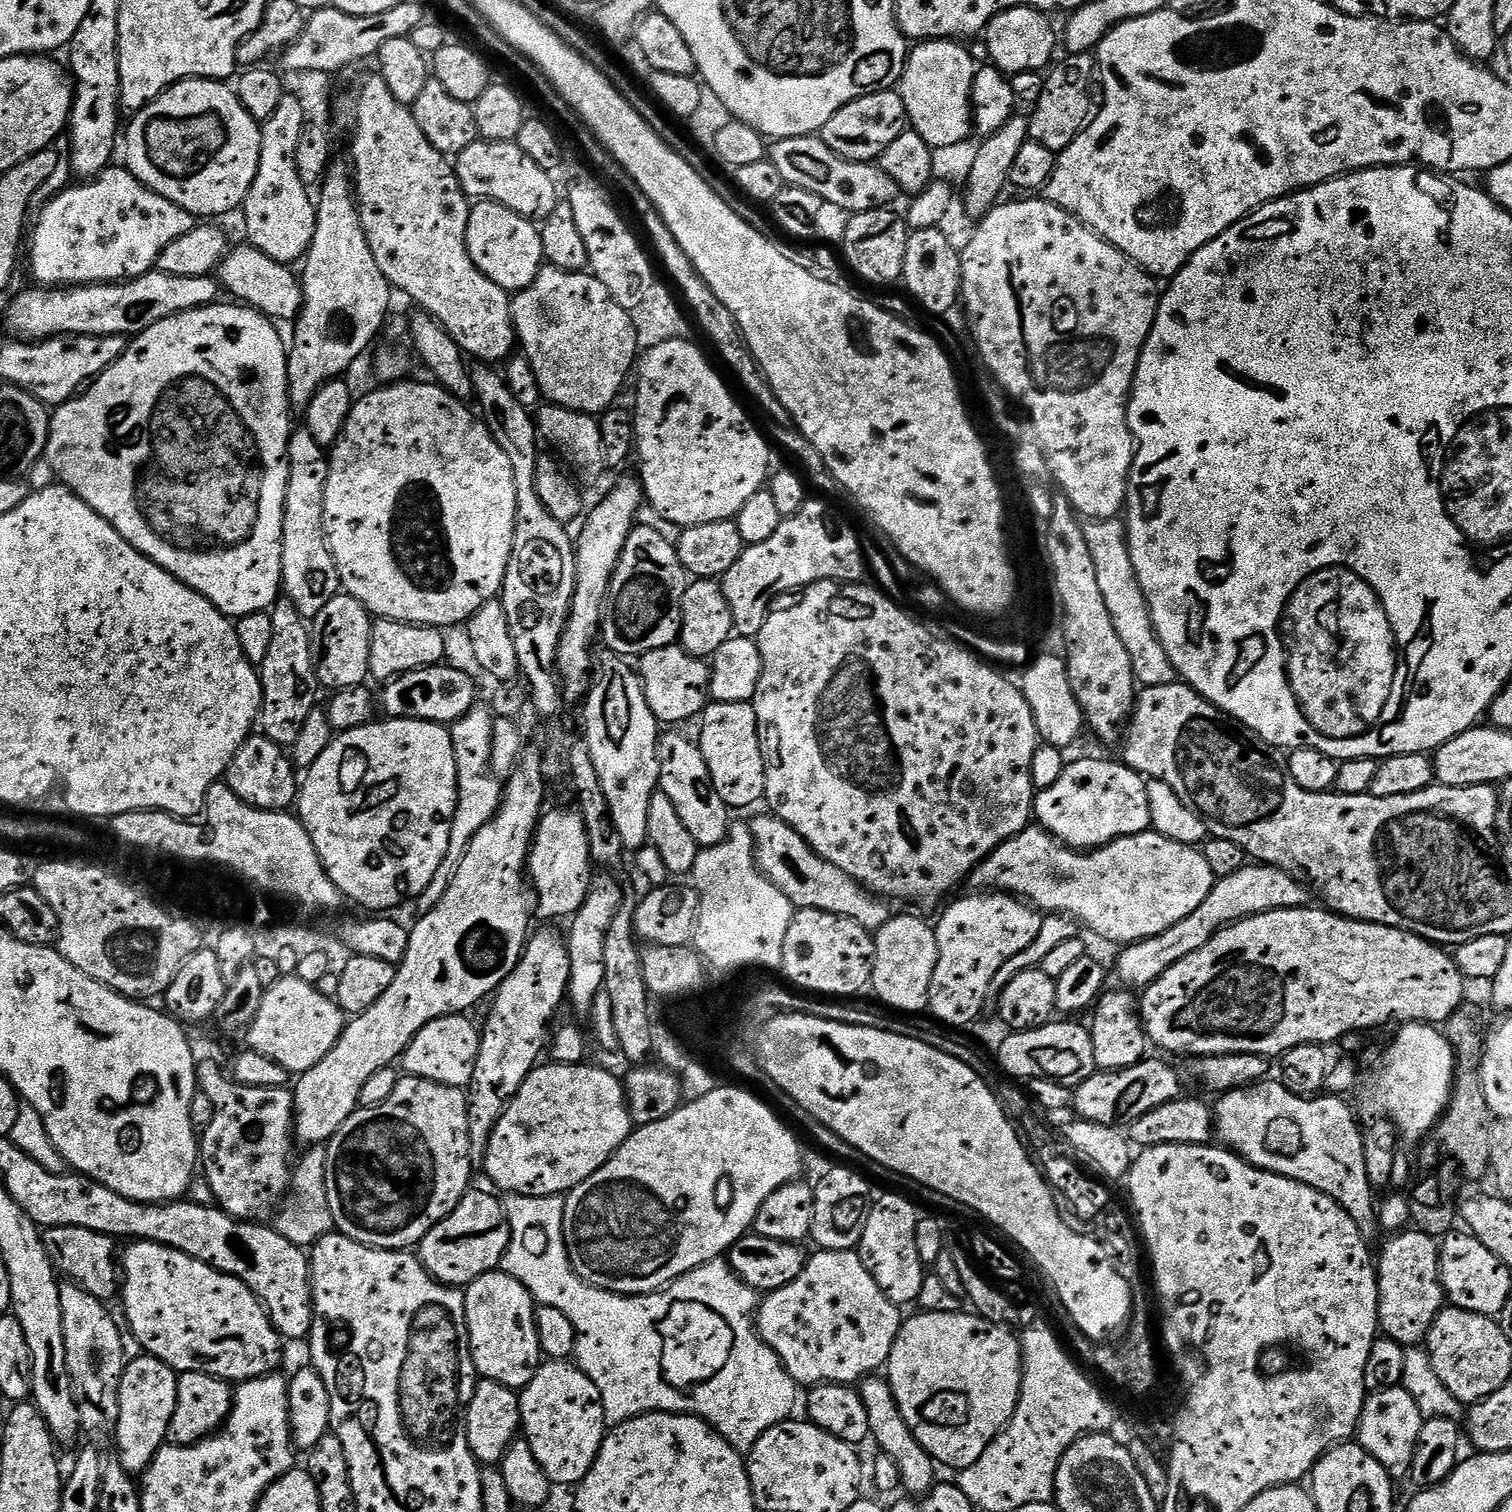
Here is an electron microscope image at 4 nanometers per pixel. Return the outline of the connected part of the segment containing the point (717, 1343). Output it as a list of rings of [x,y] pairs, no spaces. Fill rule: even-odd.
[[[515,1194],[509,1195],[503,1201],[504,1212],[510,1222],[512,1237],[510,1238],[510,1246],[504,1255],[502,1268],[503,1271],[509,1272],[514,1278],[518,1278],[518,1282],[522,1282],[522,1286],[526,1286],[526,1290],[530,1290],[530,1294],[537,1305],[562,1310],[562,1314],[566,1314],[566,1318],[570,1318],[570,1322],[576,1331],[574,1360],[580,1369],[588,1375],[590,1382],[594,1382],[594,1386],[598,1386],[602,1406],[604,1407],[605,1425],[625,1424],[626,1421],[633,1420],[636,1416],[645,1416],[648,1412],[682,1412],[685,1416],[700,1417],[719,1436],[726,1438],[726,1442],[730,1442],[730,1446],[734,1446],[737,1452],[747,1454],[752,1451],[752,1447],[756,1445],[758,1438],[762,1438],[762,1434],[766,1434],[766,1430],[778,1426],[783,1420],[789,1419],[795,1413],[792,1411],[796,1408],[798,1385],[794,1382],[794,1378],[790,1378],[786,1366],[782,1366],[778,1354],[774,1354],[774,1350],[770,1346],[766,1346],[766,1342],[760,1339],[760,1334],[756,1330],[758,1294],[749,1284],[745,1284],[741,1280],[740,1275],[736,1273],[735,1268],[728,1263],[727,1259],[711,1260],[709,1264],[703,1264],[695,1268],[693,1272],[687,1272],[686,1275],[679,1276],[667,1288],[661,1288],[659,1292],[651,1292],[645,1296],[623,1296],[617,1292],[607,1292],[601,1288],[595,1288],[593,1284],[587,1284],[572,1269],[572,1263],[568,1257],[568,1247],[564,1241],[564,1202],[565,1197],[563,1195],[517,1196]]]

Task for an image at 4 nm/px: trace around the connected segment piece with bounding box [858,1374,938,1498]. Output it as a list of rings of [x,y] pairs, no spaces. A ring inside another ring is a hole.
[[[880,1374],[869,1375],[859,1381],[858,1391],[862,1398],[862,1406],[866,1406],[866,1422],[870,1422],[871,1439],[876,1439],[876,1448],[897,1464],[903,1491],[908,1491],[905,1493],[916,1498],[931,1492],[938,1483],[938,1465],[930,1453],[920,1445],[918,1438],[914,1438],[910,1426],[906,1426],[906,1418],[902,1418],[902,1410],[898,1410],[898,1402],[887,1379]]]

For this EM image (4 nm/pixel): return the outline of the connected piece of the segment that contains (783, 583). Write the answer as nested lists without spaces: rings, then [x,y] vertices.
[[[810,498],[798,514],[781,519],[778,530],[766,542],[747,545],[722,578],[735,635],[759,636],[775,596],[795,588],[803,590],[820,580],[860,582],[865,579],[864,568],[866,572],[866,552],[860,549],[859,538],[846,525],[839,524],[822,501]]]

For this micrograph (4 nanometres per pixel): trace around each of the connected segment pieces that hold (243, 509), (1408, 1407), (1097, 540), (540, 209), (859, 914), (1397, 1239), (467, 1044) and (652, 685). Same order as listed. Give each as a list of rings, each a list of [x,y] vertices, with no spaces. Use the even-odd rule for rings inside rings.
[[[239,302],[224,303],[207,304],[204,308],[162,318],[162,322],[154,322],[154,326],[131,337],[128,349],[118,362],[114,362],[114,366],[51,413],[46,458],[57,481],[106,518],[106,522],[110,522],[110,526],[114,526],[130,546],[202,594],[223,616],[239,618],[268,612],[282,596],[282,518],[288,485],[288,439],[292,437],[294,423],[288,417],[288,348],[285,337],[283,340],[276,329],[279,327],[256,309]]]
[[[1384,1388],[1380,1392],[1371,1393],[1364,1401],[1364,1409],[1360,1415],[1358,1443],[1388,1471],[1393,1481],[1407,1477],[1412,1471],[1414,1450],[1418,1446],[1418,1434],[1422,1430],[1425,1419],[1418,1410],[1418,1402],[1410,1398],[1403,1388]]]
[[[1119,519],[1088,522],[1083,527],[1086,542],[1089,543],[1090,553],[1093,555],[1095,573],[1099,589],[1102,590],[1103,601],[1110,610],[1111,621],[1114,622],[1118,636],[1126,646],[1127,653],[1130,654],[1137,685],[1149,688],[1177,683],[1176,668],[1170,662],[1154,630],[1148,603],[1142,594],[1142,586],[1138,586],[1138,578],[1134,574],[1134,562],[1130,562],[1127,527]]]
[[[477,138],[473,144],[466,146],[466,150],[462,150],[459,156],[455,157],[454,167],[460,189],[464,191],[465,196],[473,201],[493,200],[514,210],[514,214],[526,217],[527,220],[543,222],[546,218],[550,218],[550,214],[554,214],[554,210],[562,203],[561,193],[560,196],[556,193],[556,184],[552,181],[555,180],[553,173],[542,170],[542,166],[538,166],[538,162],[534,162],[528,155],[522,154],[522,150],[515,142],[494,142]]]
[[[763,815],[750,820],[756,847],[756,864],[768,881],[778,886],[778,890],[782,890],[786,898],[790,898],[793,909],[826,910],[830,914],[858,922],[858,926],[873,934],[889,920],[889,901],[842,874],[838,866],[826,862],[804,841],[802,834],[795,832],[789,824],[782,822],[777,816]]]
[[[1415,1230],[1397,1232],[1387,1239],[1383,1241],[1384,1249],[1378,1252],[1380,1328],[1387,1339],[1397,1340],[1405,1346],[1420,1346],[1427,1341],[1428,1331],[1434,1326],[1434,1318],[1446,1307],[1444,1287],[1440,1281],[1440,1245],[1437,1237]]]
[[[467,1015],[443,1016],[418,1030],[418,1034],[409,1042],[402,1057],[403,1071],[409,1076],[426,1078],[430,1082],[445,1084],[451,1088],[467,1089],[468,1084],[474,1078],[474,1066],[478,1062],[478,1050],[480,1049],[481,1029],[476,1028],[468,1021]]]
[[[675,643],[662,650],[650,650],[639,657],[638,664],[640,685],[644,687],[646,702],[661,725],[680,726],[683,720],[692,720],[695,716],[697,719],[703,713],[710,700],[710,668],[701,657],[690,655],[679,643]]]

